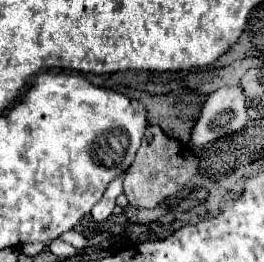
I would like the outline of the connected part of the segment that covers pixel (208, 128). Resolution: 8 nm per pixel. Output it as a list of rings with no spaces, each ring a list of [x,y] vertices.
[[[221,87],[207,97],[201,119],[193,127],[191,143],[205,147],[223,135],[241,131],[247,123],[247,99],[241,87]]]

